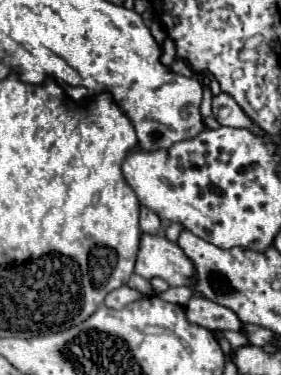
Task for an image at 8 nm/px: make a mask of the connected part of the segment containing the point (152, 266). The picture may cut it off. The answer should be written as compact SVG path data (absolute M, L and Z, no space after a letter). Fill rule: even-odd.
M142 233L134 271L144 279L162 277L168 285L186 287L190 287L194 275L194 267L190 267L190 261L182 255L182 249L160 233Z

